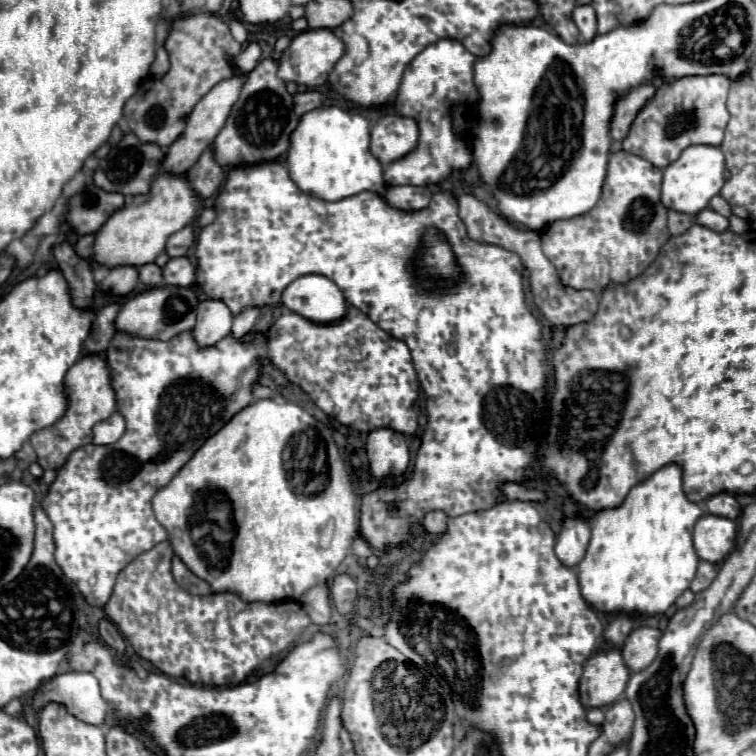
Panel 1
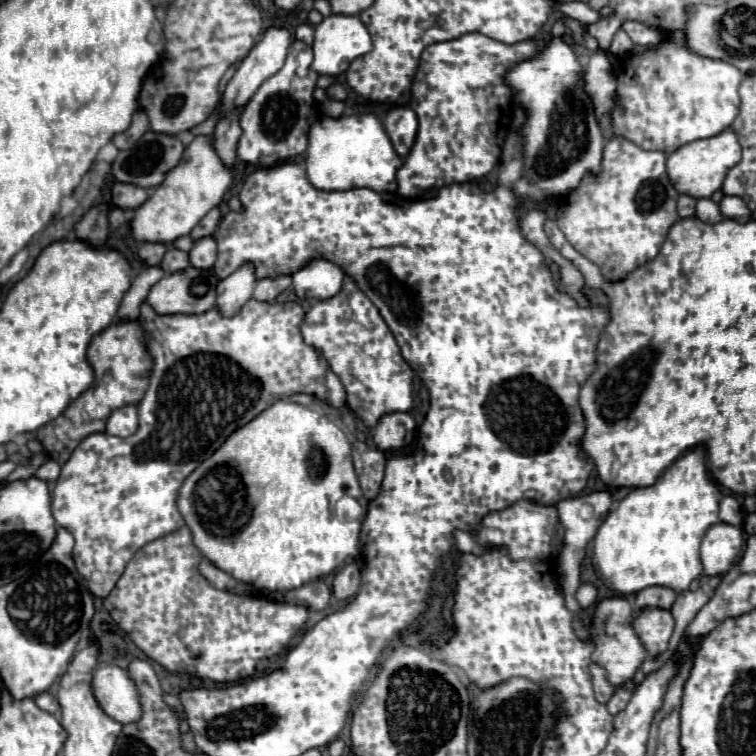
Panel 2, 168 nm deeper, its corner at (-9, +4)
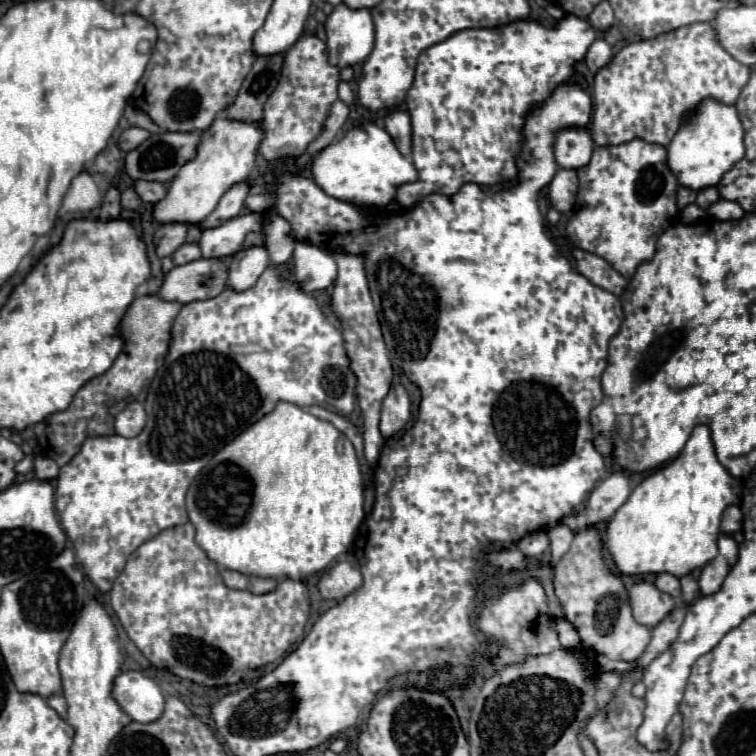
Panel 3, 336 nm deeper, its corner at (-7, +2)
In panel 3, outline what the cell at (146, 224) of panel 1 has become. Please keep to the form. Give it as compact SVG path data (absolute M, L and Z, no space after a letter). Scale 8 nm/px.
M218 117L200 137L196 147L196 157L190 159L178 175L168 183L166 197L154 205L154 221L156 223L186 223L198 225L204 221L208 213L216 207L220 197L236 183L246 181L248 173L256 161L256 149L262 139L260 123L240 123Z

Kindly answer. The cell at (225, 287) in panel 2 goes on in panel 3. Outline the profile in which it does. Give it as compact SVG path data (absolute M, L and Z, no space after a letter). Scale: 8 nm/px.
M250 247L234 255L228 269L228 289L246 291L256 285L258 277L268 267L266 247Z

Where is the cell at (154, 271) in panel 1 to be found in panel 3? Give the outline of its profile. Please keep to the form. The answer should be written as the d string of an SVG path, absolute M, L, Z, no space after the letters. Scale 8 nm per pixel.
M184 243L182 247L178 247L178 249L174 251L172 261L174 261L174 265L178 267L178 265L186 265L186 263L190 263L190 261L196 261L196 259L200 259L200 257L202 257L202 255L200 255L200 247L198 247L196 243L192 243L192 245Z

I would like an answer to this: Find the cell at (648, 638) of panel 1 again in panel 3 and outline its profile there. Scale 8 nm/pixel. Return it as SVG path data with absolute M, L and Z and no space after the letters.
M640 581L630 589L630 607L632 607L634 619L640 625L654 629L664 617L668 617L674 611L676 599L672 599L670 595L664 595L662 591L656 591L652 583Z

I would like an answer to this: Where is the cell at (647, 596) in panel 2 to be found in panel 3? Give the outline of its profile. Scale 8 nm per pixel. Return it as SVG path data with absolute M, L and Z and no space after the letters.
M656 575L654 585L656 585L656 589L660 589L672 597L680 597L680 581L674 575Z

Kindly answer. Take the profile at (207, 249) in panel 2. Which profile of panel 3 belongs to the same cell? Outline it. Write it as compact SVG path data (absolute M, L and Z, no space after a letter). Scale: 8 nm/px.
M242 213L228 223L222 223L220 227L208 229L202 233L198 245L202 251L204 259L220 259L220 257L230 257L238 251L240 243L244 241L244 235L248 231L260 229L262 217L260 213Z

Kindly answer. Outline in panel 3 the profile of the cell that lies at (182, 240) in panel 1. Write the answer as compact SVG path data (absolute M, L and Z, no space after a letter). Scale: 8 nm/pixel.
M236 183L236 185L232 185L222 195L218 207L200 223L200 229L206 231L206 229L212 229L212 227L218 227L218 225L226 223L228 219L240 215L242 207L244 207L246 195L248 195L248 183Z

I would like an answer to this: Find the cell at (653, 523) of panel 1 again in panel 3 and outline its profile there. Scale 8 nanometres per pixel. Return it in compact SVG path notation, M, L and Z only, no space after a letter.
M698 425L682 453L648 475L616 511L606 527L606 549L622 575L646 577L672 573L682 579L716 557L720 517L728 505L740 505L742 483L718 461L706 425Z

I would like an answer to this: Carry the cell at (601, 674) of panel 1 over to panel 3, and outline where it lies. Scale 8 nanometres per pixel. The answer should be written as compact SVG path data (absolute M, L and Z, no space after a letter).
M596 529L576 533L570 551L554 567L554 589L566 613L576 627L582 645L614 661L636 661L650 643L652 631L634 621L626 587L618 575L610 575L602 559L602 541Z

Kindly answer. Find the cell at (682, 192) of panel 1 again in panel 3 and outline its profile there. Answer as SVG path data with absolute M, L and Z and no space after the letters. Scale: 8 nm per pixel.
M704 103L694 117L686 119L684 127L674 135L668 149L668 167L676 175L682 187L702 191L720 183L724 173L728 173L744 157L744 131L736 115L736 107L724 107L722 103Z

